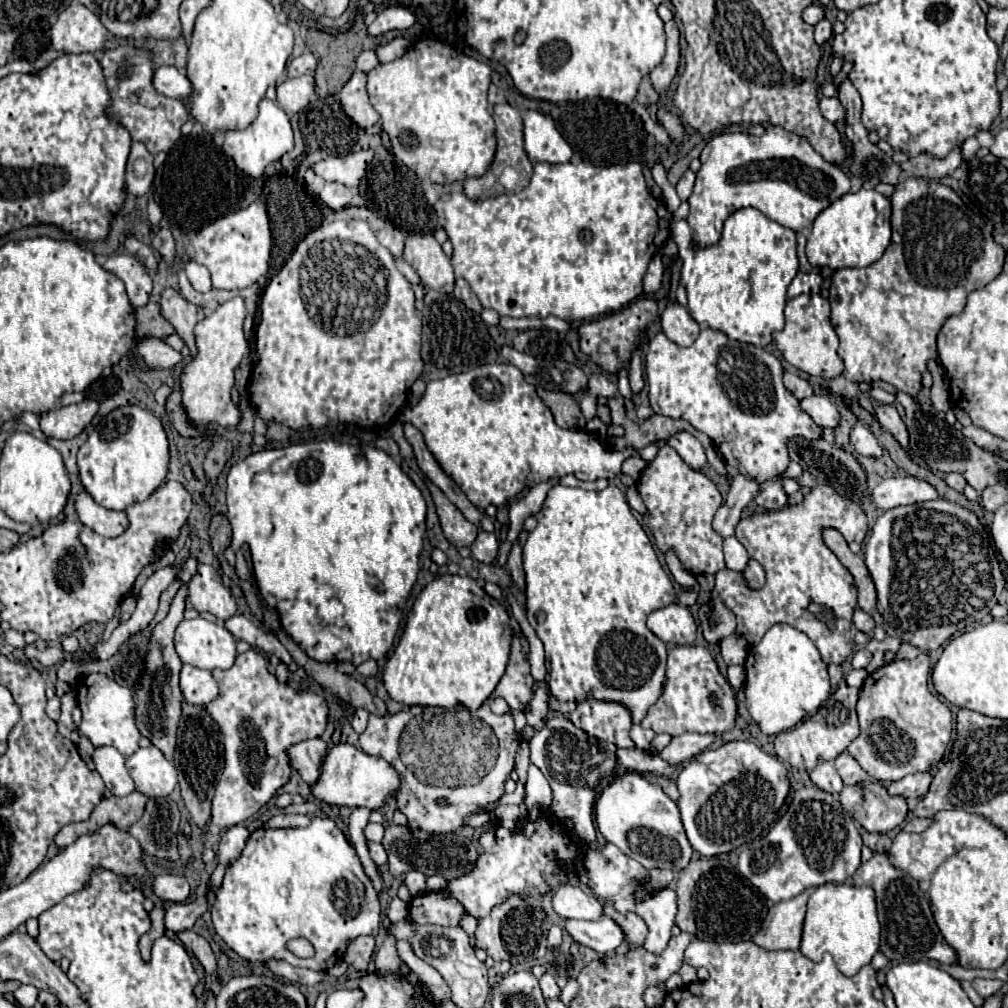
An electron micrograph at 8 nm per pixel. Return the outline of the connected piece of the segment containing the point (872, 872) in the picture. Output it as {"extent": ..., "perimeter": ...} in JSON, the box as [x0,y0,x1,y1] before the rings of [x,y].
{"extent":[854,854,956,964],"perimeter":[[[874,854],[868,862],[864,862],[854,874],[854,886],[872,886],[876,892],[878,920],[882,924],[880,952],[890,962],[900,964],[916,960],[936,960],[940,964],[956,964],[956,952],[944,942],[932,918],[928,898],[918,888],[918,882],[910,874],[894,868],[886,854]]]}

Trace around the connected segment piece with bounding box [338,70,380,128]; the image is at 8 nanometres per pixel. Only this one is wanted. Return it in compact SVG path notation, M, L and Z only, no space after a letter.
M354 72L352 78L346 82L346 86L340 92L340 108L344 110L346 116L350 116L360 128L370 128L374 126L380 116L372 108L366 92L366 74L364 72Z

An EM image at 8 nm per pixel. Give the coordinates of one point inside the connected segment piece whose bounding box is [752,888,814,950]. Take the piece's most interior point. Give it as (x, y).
(782, 929)

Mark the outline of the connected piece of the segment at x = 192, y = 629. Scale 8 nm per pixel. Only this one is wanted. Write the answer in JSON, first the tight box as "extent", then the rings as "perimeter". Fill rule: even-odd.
{"extent":[174,618,236,670],"perimeter":[[[204,618],[182,620],[176,628],[174,646],[184,664],[204,670],[226,670],[236,658],[234,636],[222,624]]]}

